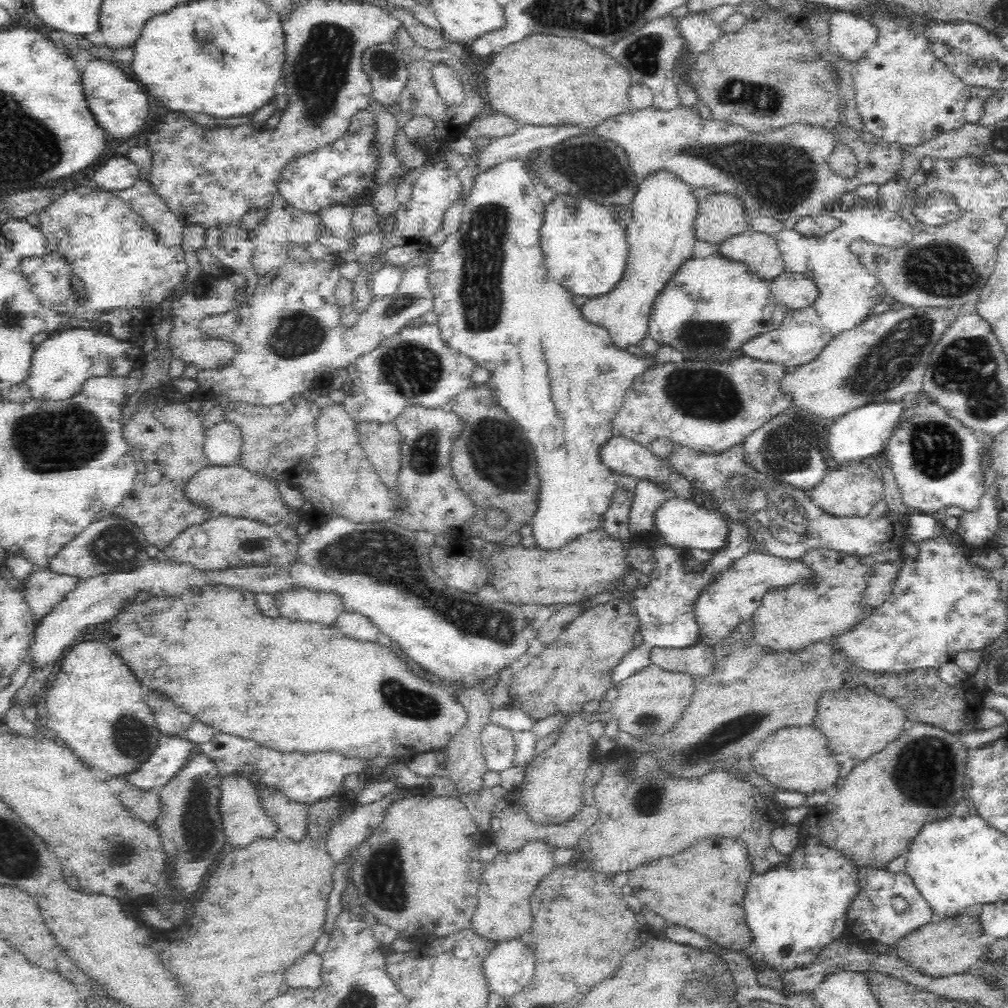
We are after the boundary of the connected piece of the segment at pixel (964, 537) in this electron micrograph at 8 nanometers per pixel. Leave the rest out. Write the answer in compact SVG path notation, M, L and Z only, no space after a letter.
M992 490L986 491L978 505L964 509L959 516L957 532L961 540L973 549L982 546L998 533L998 510L993 504Z

